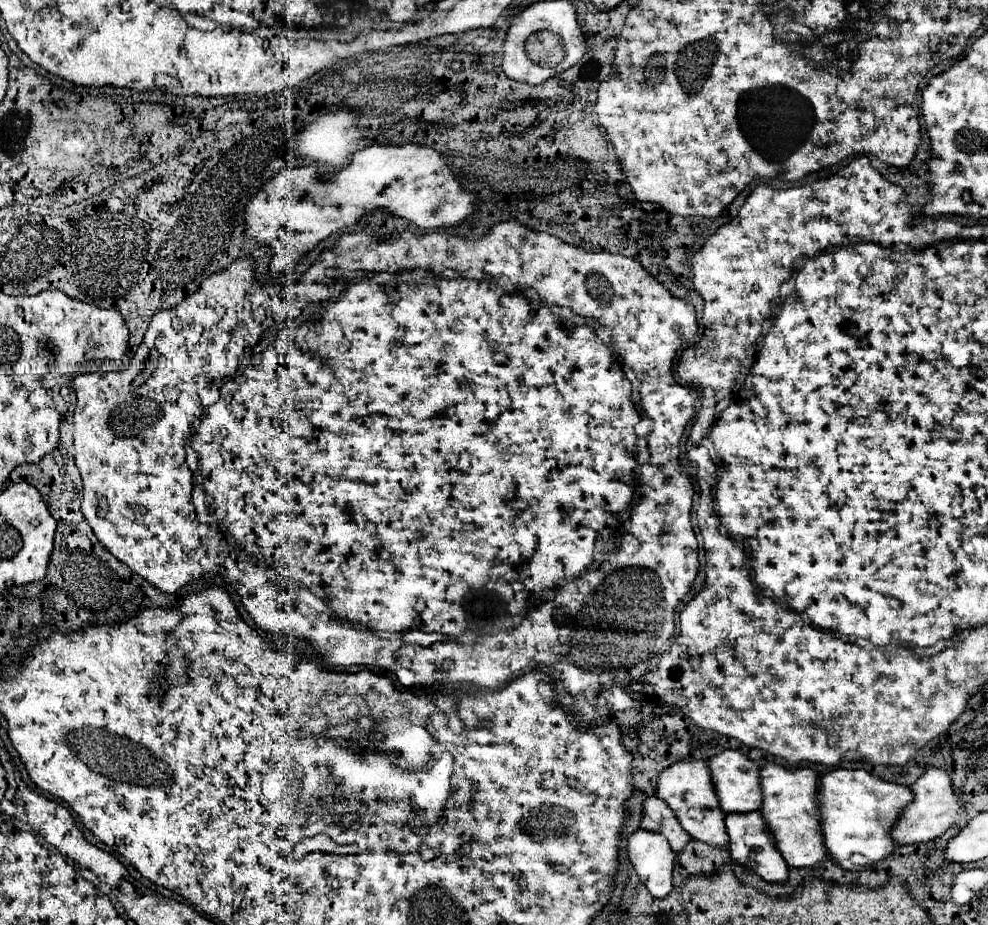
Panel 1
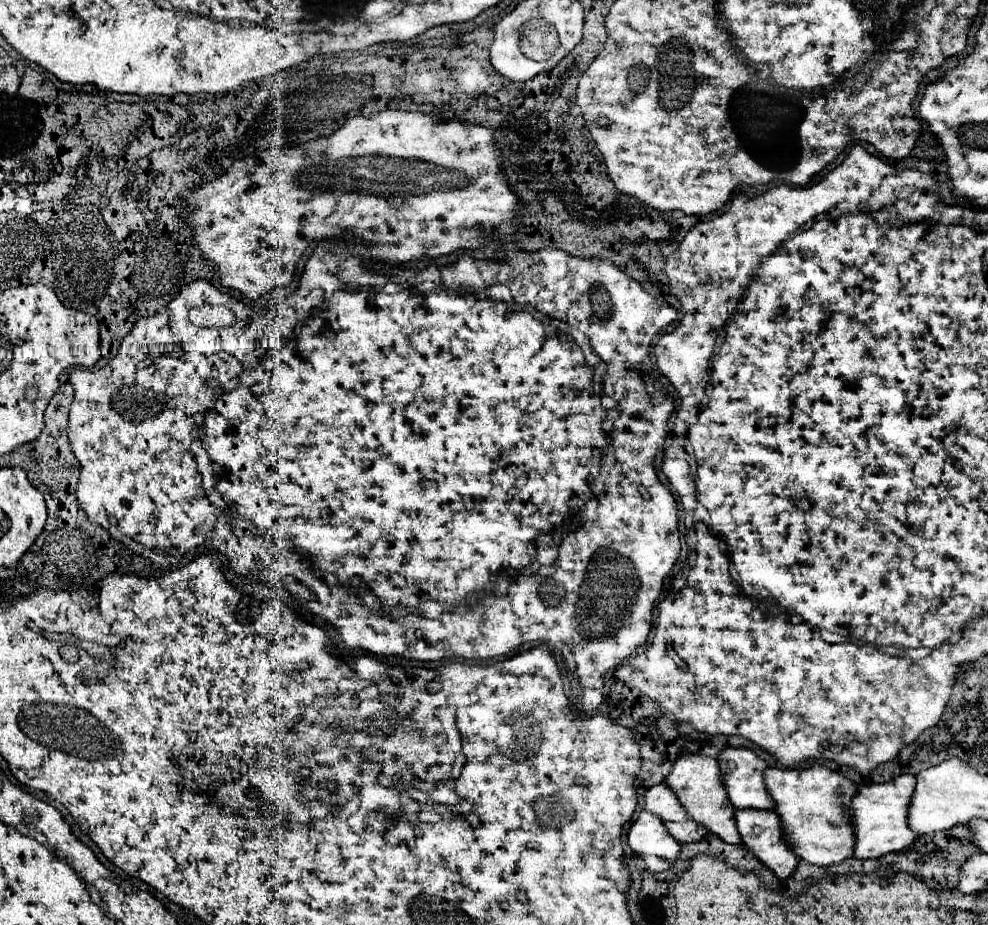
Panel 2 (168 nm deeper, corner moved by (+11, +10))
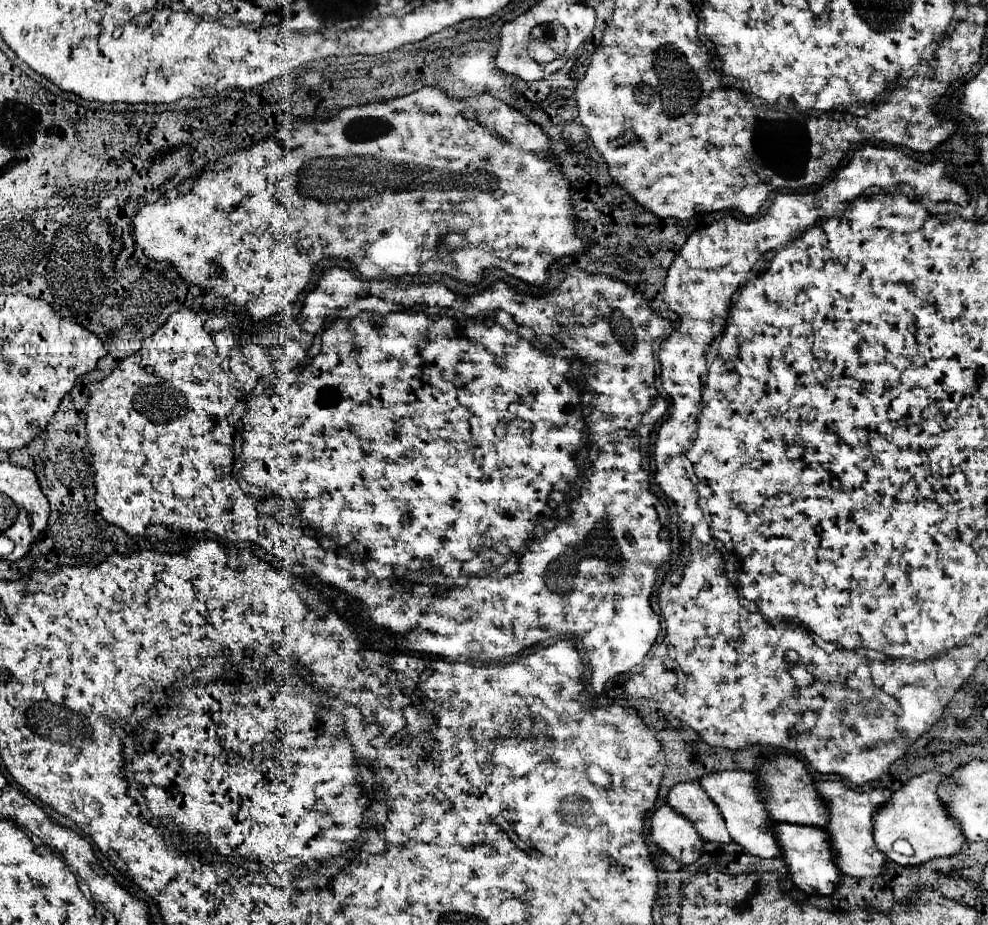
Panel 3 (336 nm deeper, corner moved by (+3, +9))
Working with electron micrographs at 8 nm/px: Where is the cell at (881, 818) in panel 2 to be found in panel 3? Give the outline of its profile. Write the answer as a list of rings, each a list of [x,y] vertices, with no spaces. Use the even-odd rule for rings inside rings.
[[[936,771],[914,775],[898,791],[894,791],[884,805],[878,807],[878,811],[874,813],[874,843],[890,861],[898,865],[920,865],[934,857],[950,857],[958,853],[960,847],[966,843],[960,827],[948,817],[946,809],[942,809],[942,803],[938,801],[936,787],[944,781],[946,775]],[[898,839],[908,841],[914,853],[912,855],[894,853],[892,845]]]

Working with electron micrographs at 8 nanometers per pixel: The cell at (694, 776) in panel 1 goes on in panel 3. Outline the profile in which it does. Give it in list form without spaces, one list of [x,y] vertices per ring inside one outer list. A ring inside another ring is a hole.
[[[712,771],[704,777],[700,777],[702,789],[708,793],[708,797],[718,805],[730,837],[746,849],[746,853],[752,853],[756,857],[776,857],[780,855],[778,841],[772,835],[772,821],[768,819],[768,813],[764,805],[760,803],[760,797],[756,793],[754,775],[748,771]]]

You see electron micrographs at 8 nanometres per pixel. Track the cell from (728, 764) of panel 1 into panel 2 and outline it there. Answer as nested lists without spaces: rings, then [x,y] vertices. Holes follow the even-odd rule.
[[[726,748],[718,754],[718,764],[722,770],[722,778],[728,790],[728,796],[738,810],[774,810],[774,800],[770,800],[766,792],[766,784],[762,780],[762,772],[768,768],[768,764],[758,758],[748,748]]]

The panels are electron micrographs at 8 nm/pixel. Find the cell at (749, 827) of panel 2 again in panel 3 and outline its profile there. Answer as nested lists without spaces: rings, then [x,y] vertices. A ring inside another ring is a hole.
[[[776,823],[774,825],[774,837],[780,845],[780,857],[784,859],[788,873],[796,887],[800,887],[806,893],[820,893],[820,895],[832,895],[834,887],[838,885],[840,871],[832,861],[832,849],[830,841],[824,829],[820,827],[806,827],[806,825],[792,825],[792,823]]]

